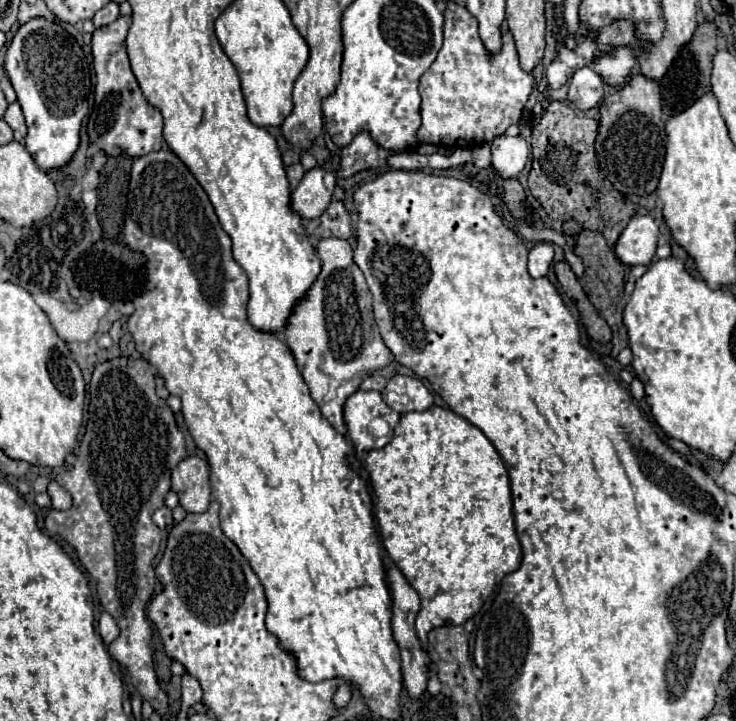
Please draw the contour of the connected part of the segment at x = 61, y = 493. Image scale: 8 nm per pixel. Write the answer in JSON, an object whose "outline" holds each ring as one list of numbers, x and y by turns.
{"outline":[[49,481,47,493,49,493,51,501,53,501,53,509,67,509,67,507,71,507,69,493,57,481]]}

